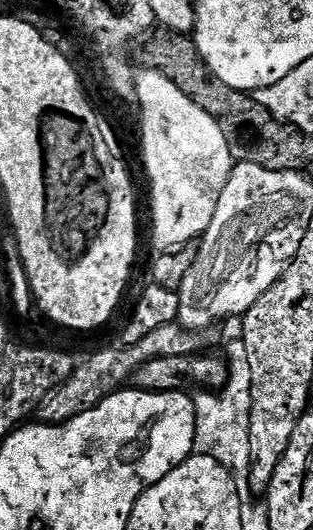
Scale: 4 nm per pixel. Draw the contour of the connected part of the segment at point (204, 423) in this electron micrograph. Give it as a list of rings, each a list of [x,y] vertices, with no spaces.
[[[236,344],[230,357],[228,382],[219,392],[200,392],[195,395],[196,445],[195,453],[208,454],[214,460],[236,472],[247,471],[250,462],[250,408],[252,381],[250,360],[243,345]]]

